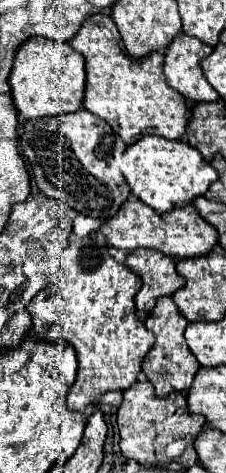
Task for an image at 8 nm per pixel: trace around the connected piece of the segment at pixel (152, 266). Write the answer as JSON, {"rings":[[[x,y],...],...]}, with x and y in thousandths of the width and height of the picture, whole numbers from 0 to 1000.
{"rings":[[[606,524],[562,541],[553,558],[633,592],[633,605],[597,630],[606,655],[668,660],[695,630],[765,626],[792,609],[819,605],[810,584],[792,584],[774,571],[774,554],[774,545],[659,524]]]}

